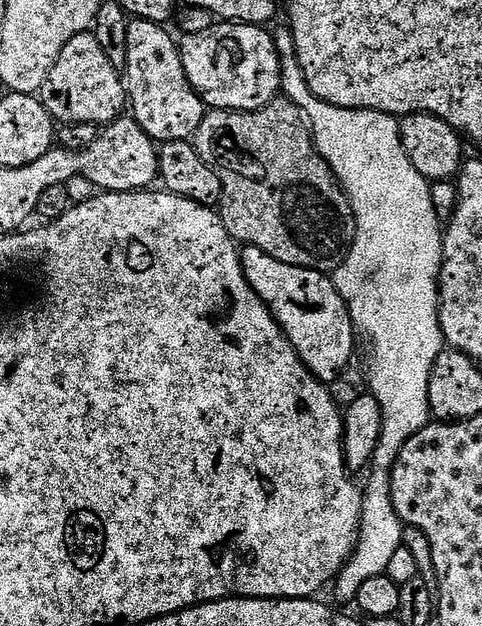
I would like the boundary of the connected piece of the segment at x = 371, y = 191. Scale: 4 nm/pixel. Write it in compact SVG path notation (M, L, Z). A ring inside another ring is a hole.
M287 25L274 28L273 42L281 59L281 90L288 96L304 115L310 126L313 144L325 162L331 167L347 194L352 205L353 217L356 220L356 231L353 245L338 269L334 269L331 278L339 295L346 301L350 317L356 326L356 332L369 336L369 377L368 392L379 403L383 411L383 427L379 435L379 447L375 447L375 455L368 470L369 482L364 482L361 499L361 530L357 536L357 545L353 556L342 567L335 578L337 597L341 601L356 602L359 587L367 583L367 579L384 577L387 563L395 551L403 544L401 516L395 511L395 503L391 499L391 475L395 463L399 459L399 451L419 431L431 424L428 403L428 389L425 377L430 377L434 369L435 359L444 352L447 342L442 335L438 322L441 294L438 292L441 279L441 256L444 230L436 209L433 205L430 182L415 170L410 157L403 147L400 120L385 112L370 109L341 108L329 104L311 91L296 55L296 47L291 28Z

